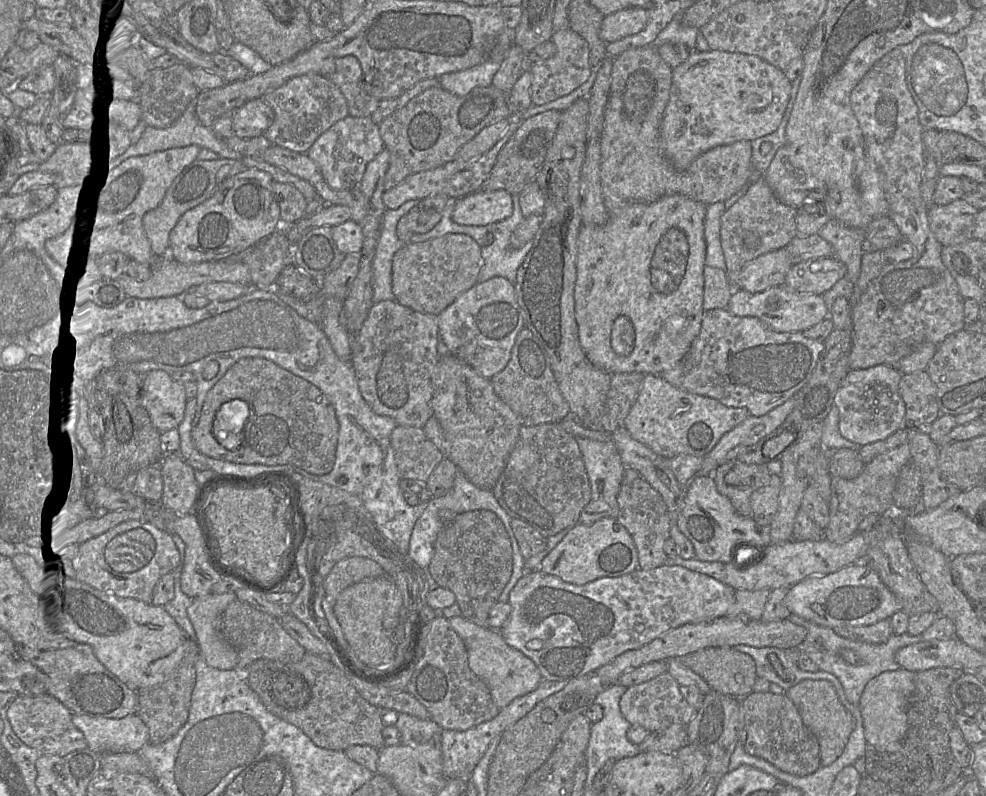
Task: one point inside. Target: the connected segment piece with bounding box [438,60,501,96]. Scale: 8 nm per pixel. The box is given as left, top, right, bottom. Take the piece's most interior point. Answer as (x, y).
(461, 83)

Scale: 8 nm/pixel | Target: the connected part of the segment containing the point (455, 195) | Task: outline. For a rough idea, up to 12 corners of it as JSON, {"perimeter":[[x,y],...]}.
{"perimeter":[[522,120],[469,161],[454,159],[407,176],[383,194],[387,209],[445,194],[459,199],[480,190],[499,152]]}

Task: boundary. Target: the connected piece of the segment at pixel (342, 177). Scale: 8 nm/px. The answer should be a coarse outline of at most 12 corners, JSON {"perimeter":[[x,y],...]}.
{"perimeter":[[347,116],[306,152],[334,190],[359,187],[385,147],[371,117]]}

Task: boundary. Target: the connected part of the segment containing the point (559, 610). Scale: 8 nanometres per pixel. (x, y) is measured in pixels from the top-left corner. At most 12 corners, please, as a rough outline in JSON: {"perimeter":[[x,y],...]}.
{"perimeter":[[679,565],[584,585],[538,569],[499,632],[542,680],[594,674],[734,588]]}

